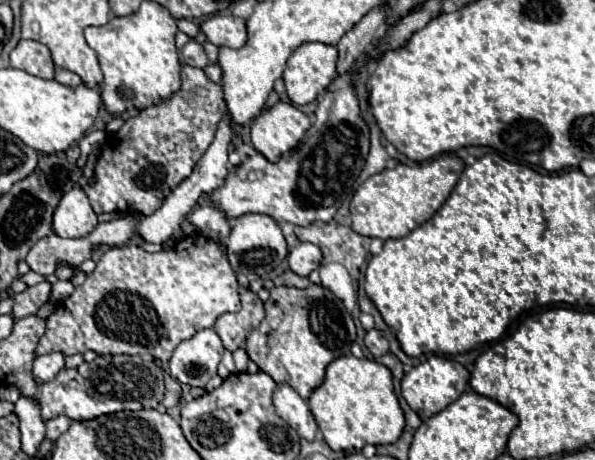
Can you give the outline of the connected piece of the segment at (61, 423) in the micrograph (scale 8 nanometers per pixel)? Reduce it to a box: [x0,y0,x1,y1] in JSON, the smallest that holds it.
[46,415,72,441]

